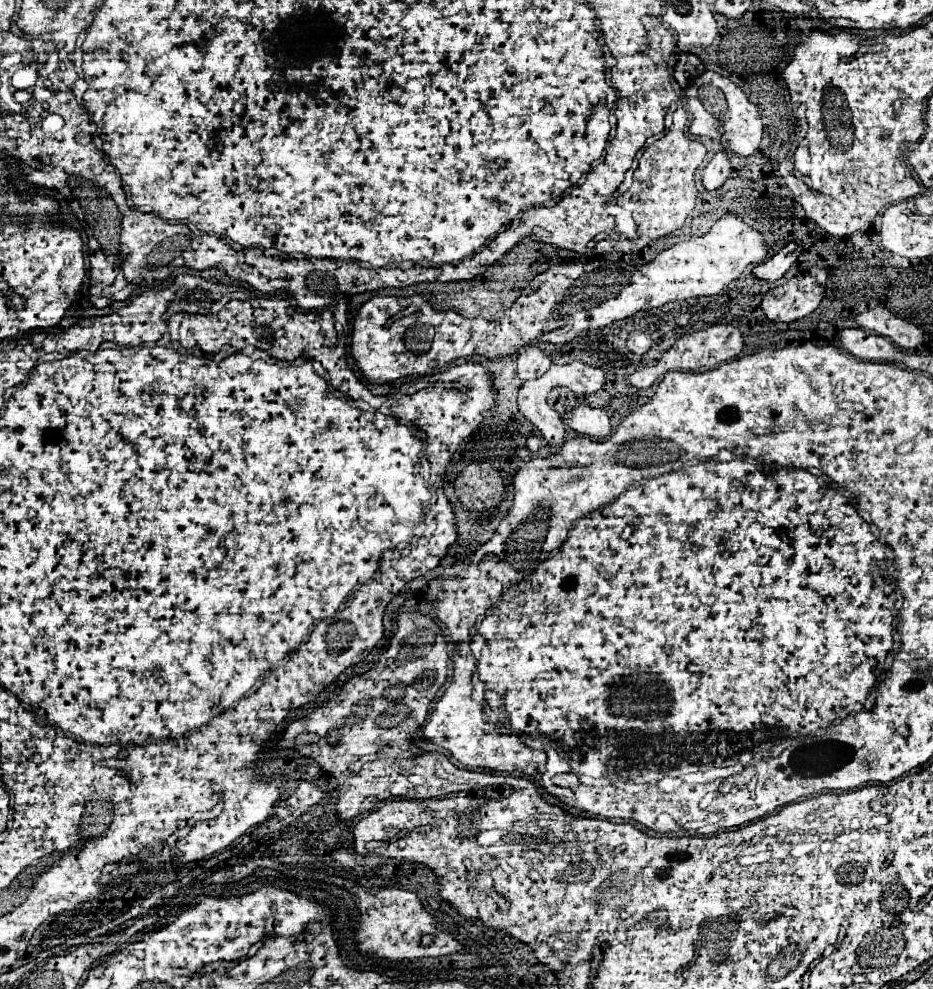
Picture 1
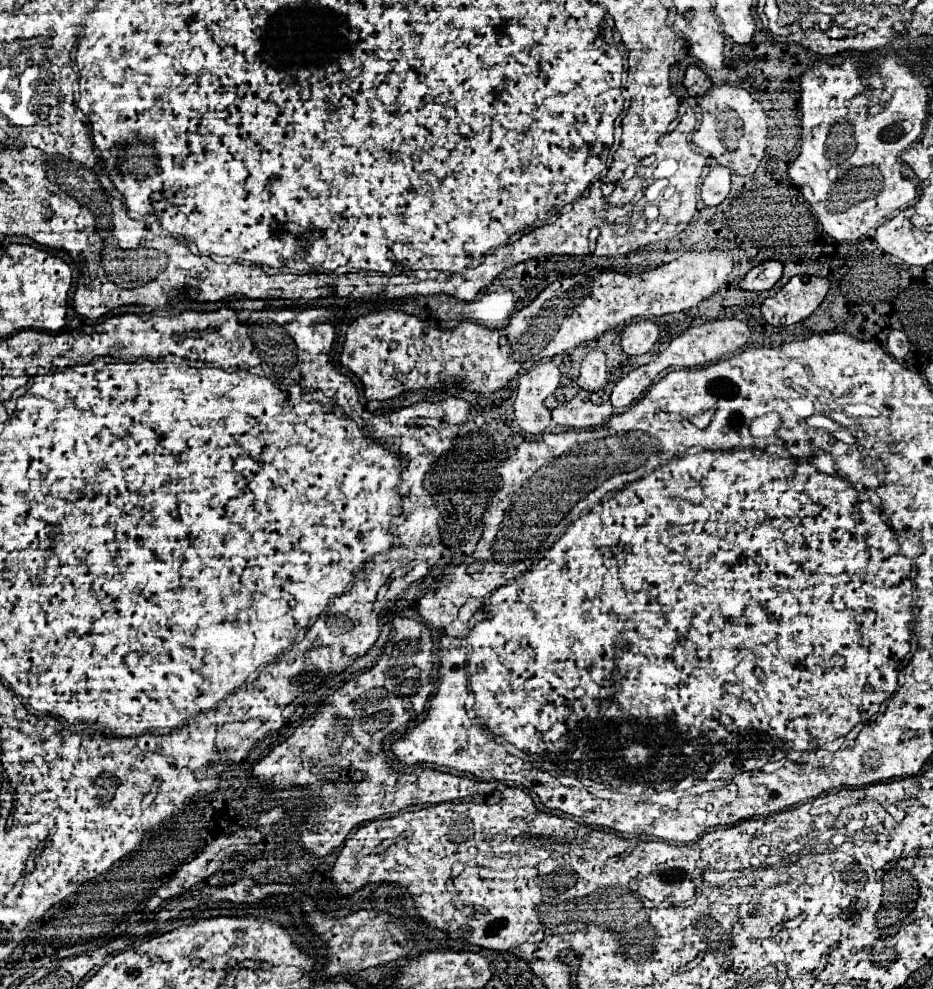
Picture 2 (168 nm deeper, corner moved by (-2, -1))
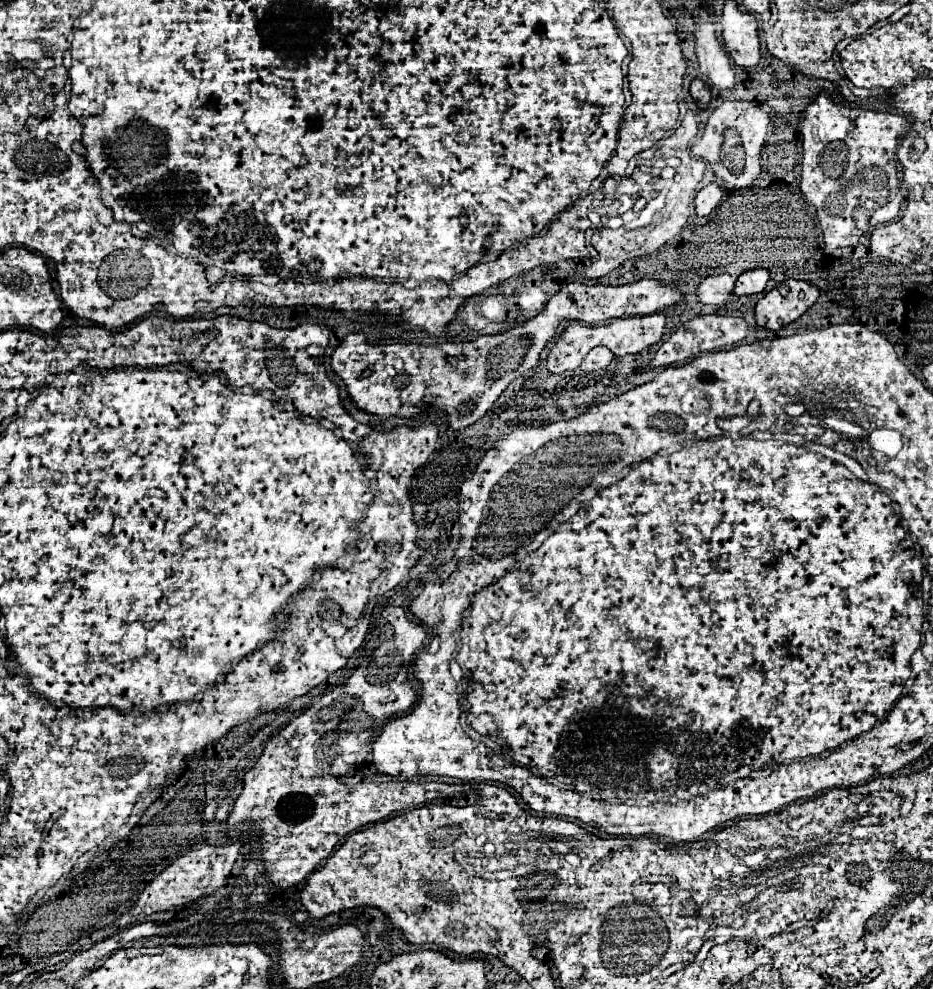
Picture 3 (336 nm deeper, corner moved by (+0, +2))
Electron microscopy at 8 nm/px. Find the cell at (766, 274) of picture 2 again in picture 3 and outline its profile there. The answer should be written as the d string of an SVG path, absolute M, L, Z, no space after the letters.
M757 268L757 270L749 270L749 272L743 272L737 282L735 282L735 294L737 296L751 296L751 294L759 294L765 290L765 284L769 280L769 272L763 270L763 268Z

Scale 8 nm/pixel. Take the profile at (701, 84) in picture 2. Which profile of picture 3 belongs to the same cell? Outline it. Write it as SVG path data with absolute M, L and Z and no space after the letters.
M693 80L691 82L691 98L695 100L695 104L701 108L701 110L705 110L705 108L709 108L709 104L711 104L711 86L707 84L707 82L703 82L703 80Z

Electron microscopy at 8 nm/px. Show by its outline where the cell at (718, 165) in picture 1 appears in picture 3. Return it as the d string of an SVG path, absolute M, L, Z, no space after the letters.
M709 184L705 186L697 196L695 196L695 212L697 216L709 216L717 204L723 198L723 190L717 184Z

